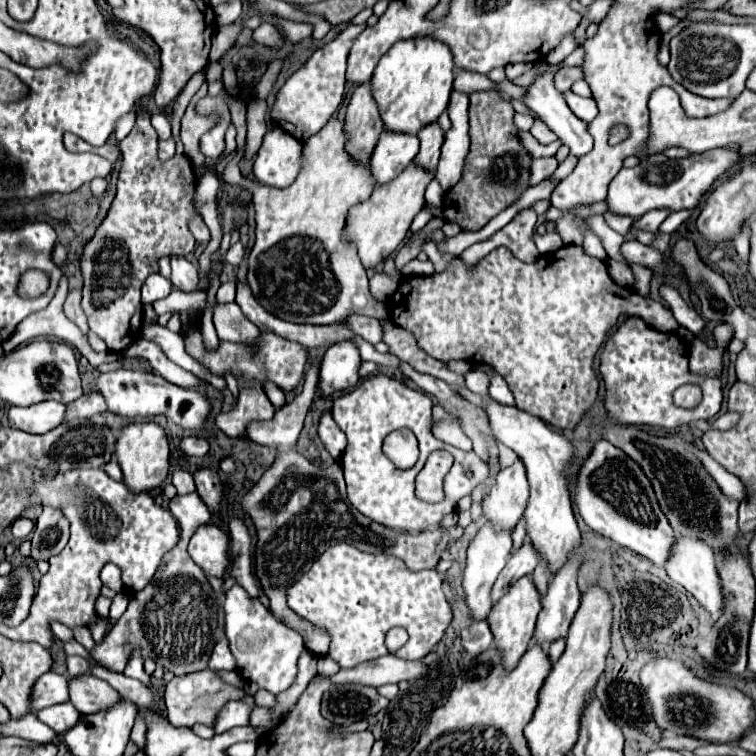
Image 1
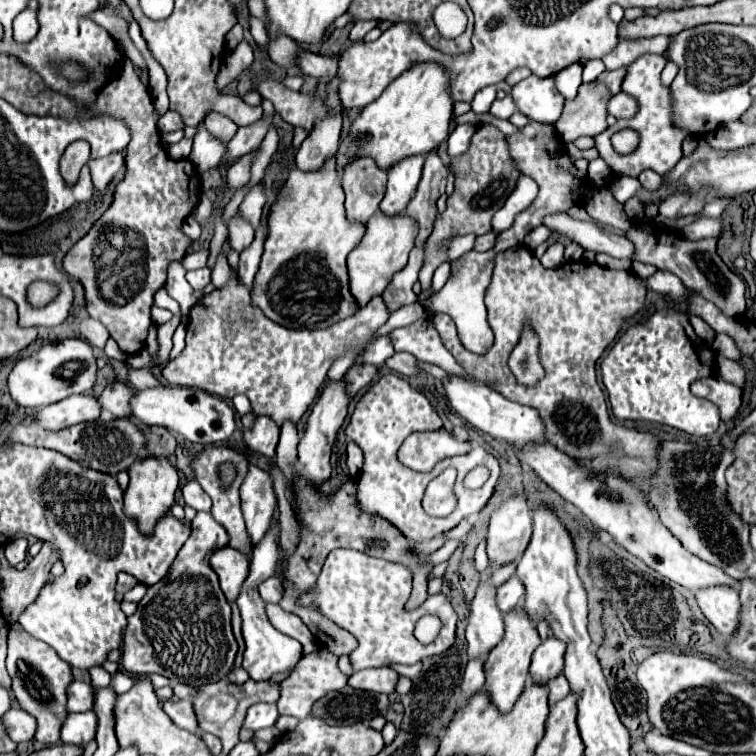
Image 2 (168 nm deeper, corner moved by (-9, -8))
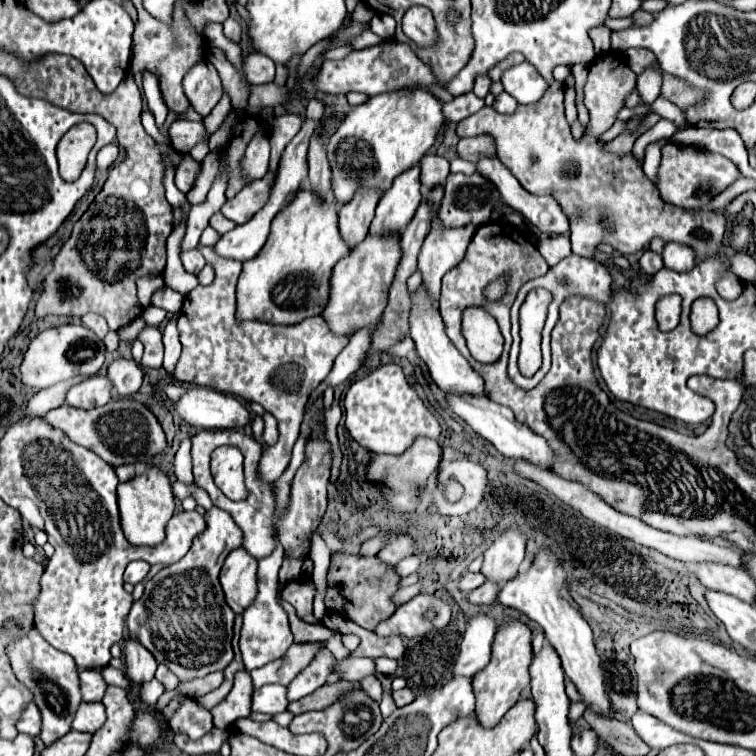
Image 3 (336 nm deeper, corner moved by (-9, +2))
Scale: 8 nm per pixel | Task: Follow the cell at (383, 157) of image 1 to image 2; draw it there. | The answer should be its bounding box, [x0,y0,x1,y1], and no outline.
[380,154,424,216]

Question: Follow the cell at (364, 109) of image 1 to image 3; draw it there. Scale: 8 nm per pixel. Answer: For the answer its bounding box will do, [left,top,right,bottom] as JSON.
[340,188,380,248]

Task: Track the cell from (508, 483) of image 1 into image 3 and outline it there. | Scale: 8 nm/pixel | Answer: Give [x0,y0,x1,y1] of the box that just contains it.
[480,526,526,584]

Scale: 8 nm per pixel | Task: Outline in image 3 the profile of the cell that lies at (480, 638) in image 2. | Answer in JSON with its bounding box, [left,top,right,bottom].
[454,612,498,676]

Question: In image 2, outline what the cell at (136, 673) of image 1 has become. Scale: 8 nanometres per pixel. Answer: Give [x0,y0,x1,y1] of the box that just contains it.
[164,698,198,734]

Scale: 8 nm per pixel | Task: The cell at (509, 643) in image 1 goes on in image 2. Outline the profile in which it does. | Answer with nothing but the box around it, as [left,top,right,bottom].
[484,610,540,714]

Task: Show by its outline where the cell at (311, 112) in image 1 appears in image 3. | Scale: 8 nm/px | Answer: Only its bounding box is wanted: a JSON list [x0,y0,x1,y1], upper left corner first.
[244,52,274,84]

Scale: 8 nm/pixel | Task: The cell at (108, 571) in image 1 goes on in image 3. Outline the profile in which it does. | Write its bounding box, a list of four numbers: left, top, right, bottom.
[124,562,150,584]

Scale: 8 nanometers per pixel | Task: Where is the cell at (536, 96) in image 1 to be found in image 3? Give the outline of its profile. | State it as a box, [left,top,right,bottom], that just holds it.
[502,62,548,104]

